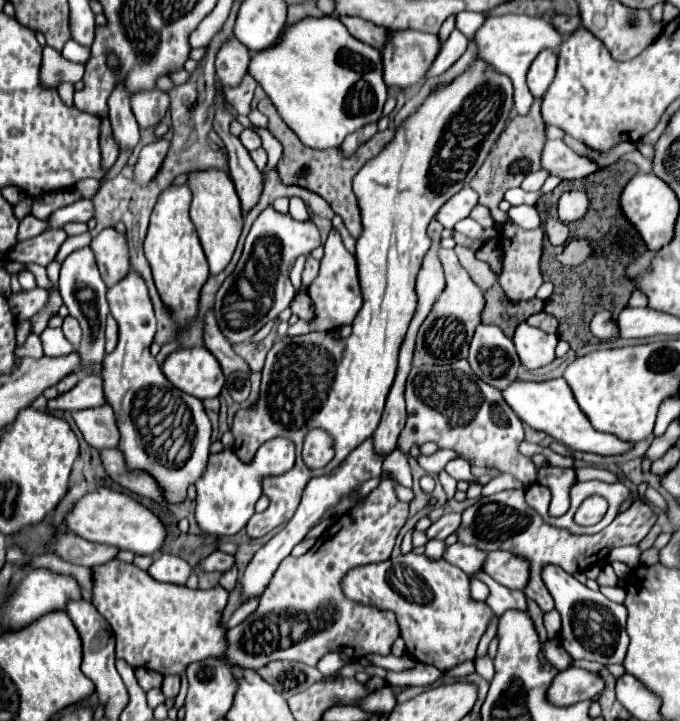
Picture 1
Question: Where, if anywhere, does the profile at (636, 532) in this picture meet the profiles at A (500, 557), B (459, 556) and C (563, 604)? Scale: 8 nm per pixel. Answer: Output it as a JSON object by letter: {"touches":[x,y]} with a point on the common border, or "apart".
{"A":{"touches":[516,555]},"B":{"touches":[473,546]},"C":{"touches":[545,584]}}

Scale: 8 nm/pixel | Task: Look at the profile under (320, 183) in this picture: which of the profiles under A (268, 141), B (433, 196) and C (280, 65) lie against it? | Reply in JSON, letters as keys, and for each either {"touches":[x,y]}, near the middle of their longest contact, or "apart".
{"A":{"touches":[280,144]},"B":{"touches":[355,176]},"C":{"touches":[294,131]}}

